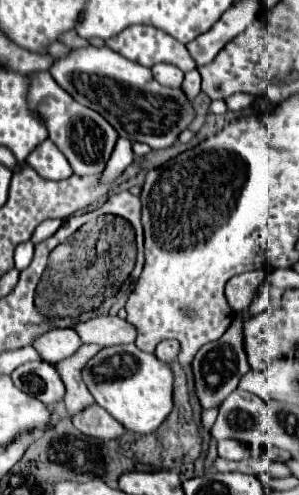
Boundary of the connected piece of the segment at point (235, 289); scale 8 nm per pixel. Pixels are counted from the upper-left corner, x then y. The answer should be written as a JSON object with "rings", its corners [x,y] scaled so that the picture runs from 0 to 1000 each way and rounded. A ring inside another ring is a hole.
{"rings":[[[853,543],[853,547],[826,547],[813,556],[779,560],[753,580],[753,600],[766,608],[766,620],[786,632],[833,620],[846,596],[860,592],[860,584],[886,568],[886,560],[893,560],[886,543]]]}

